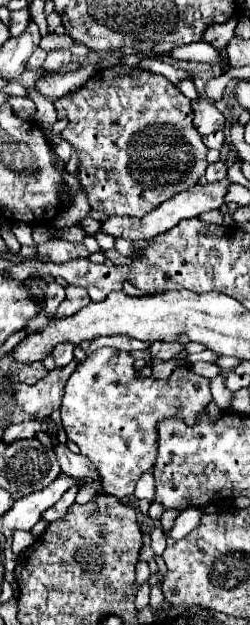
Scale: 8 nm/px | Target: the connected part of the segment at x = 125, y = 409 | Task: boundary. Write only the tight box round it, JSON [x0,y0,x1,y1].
[61,347,211,499]

